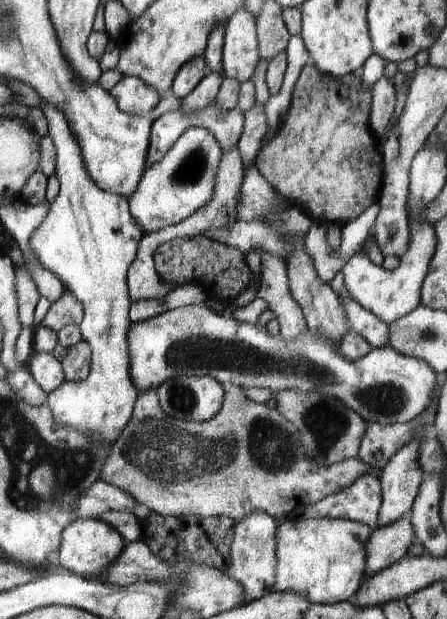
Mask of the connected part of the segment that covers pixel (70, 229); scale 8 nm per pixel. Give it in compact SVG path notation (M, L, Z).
M43 101L42 109L48 122L50 137L56 148L55 175L59 181L59 192L54 201L47 204L48 213L40 223L40 227L32 232L28 245L34 251L34 259L38 259L42 267L54 273L65 285L66 291L72 293L82 303L83 318L79 328L83 341L90 346L92 357L88 377L82 381L65 381L58 390L48 394L47 403L60 424L67 424L84 432L96 431L98 435L102 435L102 439L108 445L111 445L128 425L139 395L139 391L136 391L130 379L127 333L131 326L129 318L131 301L126 277L130 264L136 257L139 240L145 233L142 233L142 228L138 227L136 221L132 219L127 198L102 191L91 180L84 163L79 138L71 127L67 114L60 111L59 107L50 105L50 102Z

